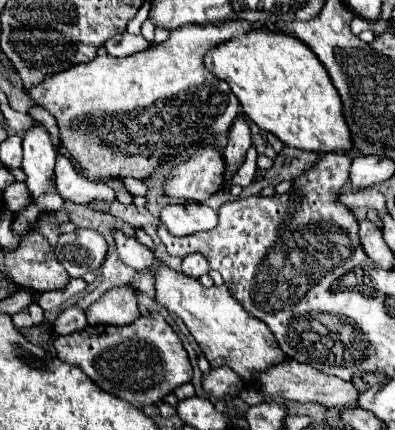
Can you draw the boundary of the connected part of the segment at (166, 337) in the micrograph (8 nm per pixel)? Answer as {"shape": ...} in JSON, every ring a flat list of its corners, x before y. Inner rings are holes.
{"shape":[[144,313,124,327,86,327,84,331,58,337,54,347,60,361,80,367,100,389,106,389,106,393,120,397,138,409,160,403,166,393,192,381,188,353,160,313]]}

